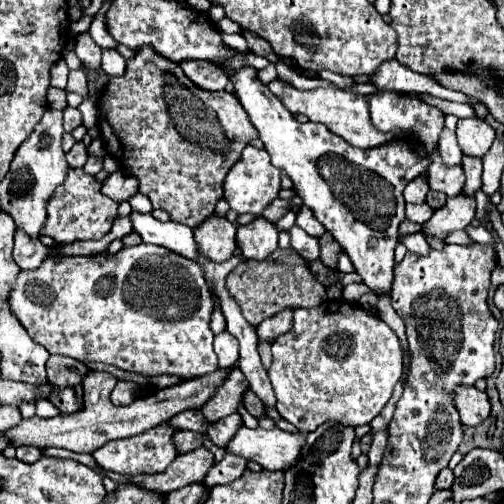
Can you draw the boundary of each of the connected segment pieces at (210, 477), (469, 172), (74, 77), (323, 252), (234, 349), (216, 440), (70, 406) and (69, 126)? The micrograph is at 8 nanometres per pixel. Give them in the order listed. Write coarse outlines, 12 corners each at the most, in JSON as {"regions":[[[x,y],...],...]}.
{"regions":[[[226,452],[210,468],[202,484],[210,492],[216,484],[230,484],[248,468],[248,460]],[[462,154],[466,186],[474,196],[482,186],[482,160]],[[70,70],[68,92],[88,96],[88,78],[82,70]],[[330,232],[320,236],[320,262],[336,270],[340,244]],[[228,332],[214,338],[214,352],[220,368],[238,362],[236,338]],[[238,412],[208,426],[206,436],[226,448],[242,426]],[[56,388],[50,402],[60,414],[71,414],[82,408],[72,388]],[[77,108],[63,110],[65,132],[82,124]]]}

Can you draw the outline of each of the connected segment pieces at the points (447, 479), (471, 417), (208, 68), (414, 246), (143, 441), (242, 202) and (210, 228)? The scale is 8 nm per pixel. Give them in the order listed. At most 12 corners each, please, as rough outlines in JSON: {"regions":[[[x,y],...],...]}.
{"regions":[[[444,468],[436,478],[436,490],[448,490],[454,472]],[[460,386],[454,404],[462,424],[478,426],[490,416],[486,392]],[[182,62],[202,90],[224,90],[228,76],[210,62]],[[416,232],[400,236],[400,242],[416,254],[428,254],[426,238]],[[170,422],[112,440],[92,458],[110,472],[156,474],[178,456]],[[244,148],[224,182],[238,214],[260,216],[278,198],[280,168]],[[212,214],[194,228],[202,254],[224,262],[236,250],[236,224]]]}

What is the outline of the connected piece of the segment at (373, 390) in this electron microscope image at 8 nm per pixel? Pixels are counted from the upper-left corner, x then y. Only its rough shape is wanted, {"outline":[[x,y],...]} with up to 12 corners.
{"outline":[[346,300],[272,342],[276,410],[300,432],[372,422],[402,348]]}

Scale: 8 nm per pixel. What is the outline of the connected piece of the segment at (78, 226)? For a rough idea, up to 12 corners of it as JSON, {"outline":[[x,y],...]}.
{"outline":[[82,168],[48,200],[40,234],[58,244],[100,240],[118,202]]}

